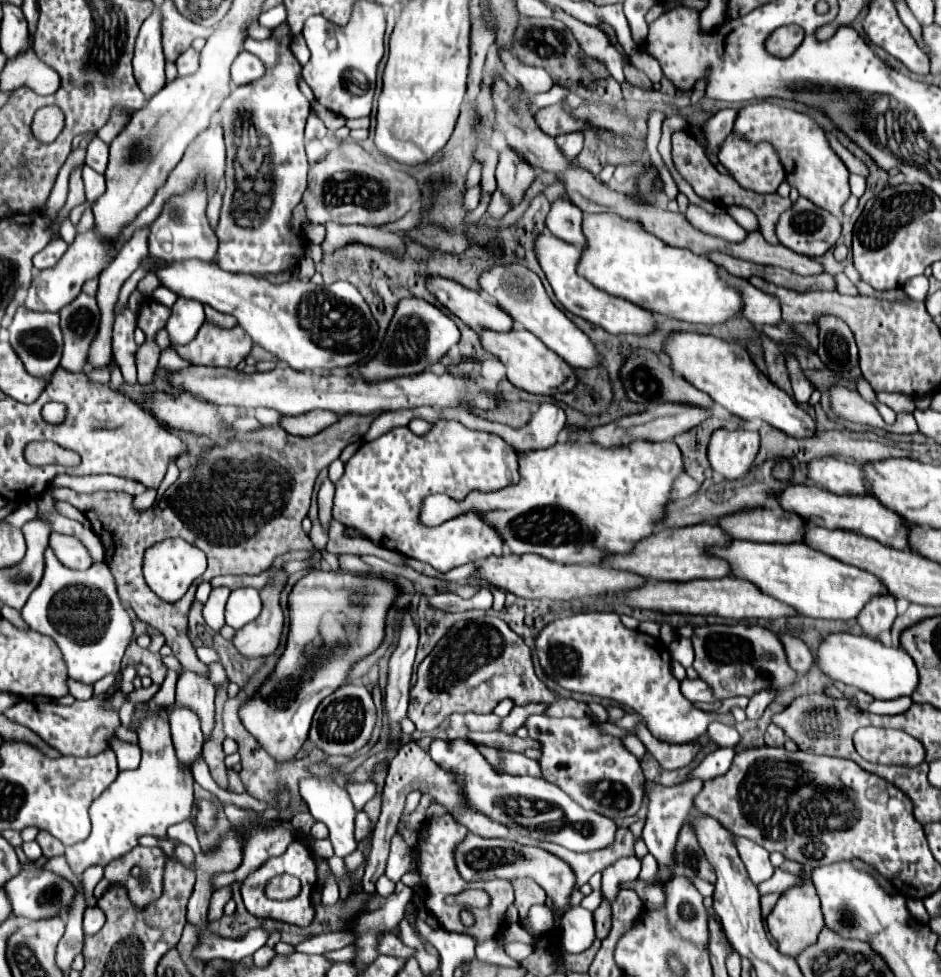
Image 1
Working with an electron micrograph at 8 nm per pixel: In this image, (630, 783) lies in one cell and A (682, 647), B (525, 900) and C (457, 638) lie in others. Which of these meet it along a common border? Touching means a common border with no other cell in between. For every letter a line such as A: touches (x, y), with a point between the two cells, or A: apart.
A: apart
B: apart
C: touches (566, 717)

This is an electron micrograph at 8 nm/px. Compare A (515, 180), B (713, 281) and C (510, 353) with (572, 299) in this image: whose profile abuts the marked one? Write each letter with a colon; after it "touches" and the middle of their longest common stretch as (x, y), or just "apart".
A: apart
B: touches (609, 293)
C: apart

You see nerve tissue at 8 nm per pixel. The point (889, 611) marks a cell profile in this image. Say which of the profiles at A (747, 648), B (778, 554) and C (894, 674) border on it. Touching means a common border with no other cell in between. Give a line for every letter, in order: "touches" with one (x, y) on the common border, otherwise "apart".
A: apart
B: touches (868, 602)
C: touches (868, 636)

